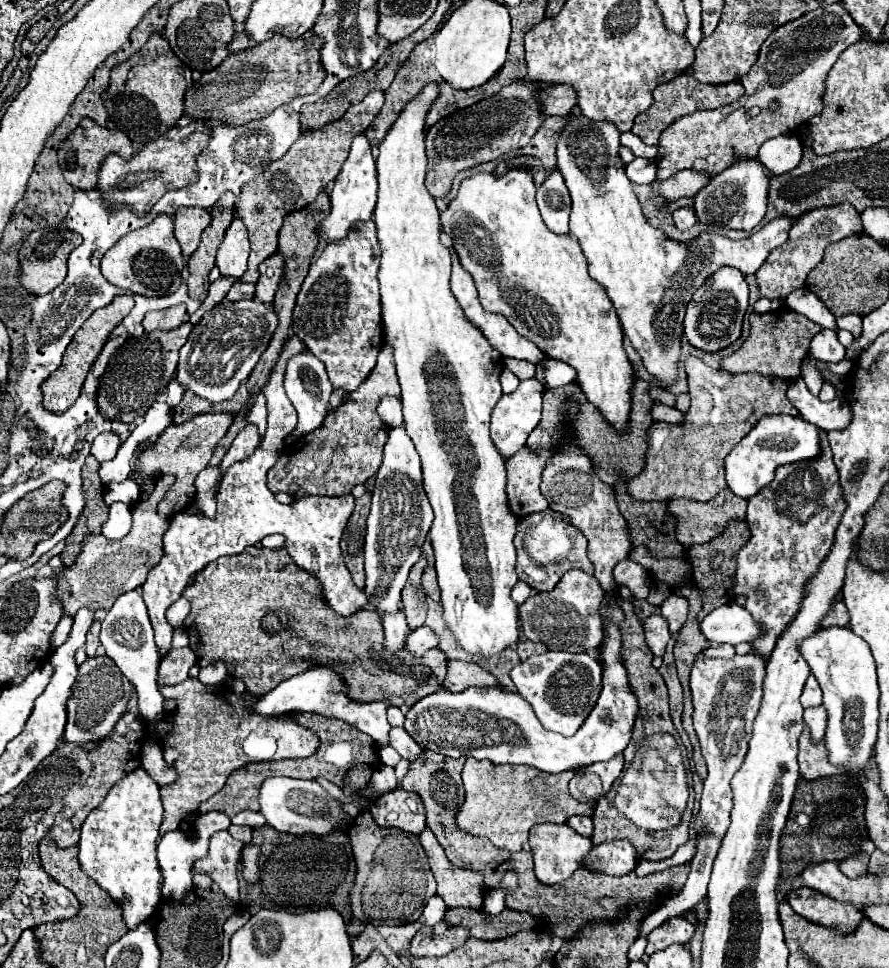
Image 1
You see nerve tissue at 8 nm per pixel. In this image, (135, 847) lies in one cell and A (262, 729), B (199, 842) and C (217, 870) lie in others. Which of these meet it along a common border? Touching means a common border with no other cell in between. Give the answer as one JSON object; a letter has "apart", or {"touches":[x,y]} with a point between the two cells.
{"A":{"touches":[163,811]},"B":{"touches":[159,871]},"C":"apart"}

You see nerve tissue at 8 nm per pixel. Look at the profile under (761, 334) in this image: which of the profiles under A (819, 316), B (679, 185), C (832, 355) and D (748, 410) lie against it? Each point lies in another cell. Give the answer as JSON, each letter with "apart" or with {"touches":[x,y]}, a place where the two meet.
{"A":{"touches":[804,315]},"B":"apart","C":{"touches":[812,339]},"D":{"touches":[756,372]}}

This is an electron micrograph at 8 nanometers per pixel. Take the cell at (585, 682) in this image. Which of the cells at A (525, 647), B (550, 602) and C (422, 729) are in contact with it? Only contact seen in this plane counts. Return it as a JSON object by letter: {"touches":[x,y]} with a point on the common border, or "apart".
{"A":{"touches":[533,654]},"B":{"touches":[570,652]},"C":{"touches":[580,725]}}

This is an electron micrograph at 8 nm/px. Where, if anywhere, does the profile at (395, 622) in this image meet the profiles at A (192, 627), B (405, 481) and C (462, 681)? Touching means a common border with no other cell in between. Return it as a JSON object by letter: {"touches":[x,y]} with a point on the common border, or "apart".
{"A":{"touches":[384,639]},"B":{"touches":[391,612]},"C":"apart"}

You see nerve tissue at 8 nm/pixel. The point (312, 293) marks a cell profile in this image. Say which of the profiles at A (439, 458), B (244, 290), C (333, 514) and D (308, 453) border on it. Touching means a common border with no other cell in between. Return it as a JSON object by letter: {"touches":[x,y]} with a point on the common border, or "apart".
{"A":{"touches":[377,279]},"B":"apart","C":{"touches":[300,340]},"D":{"touches":[368,373]}}

